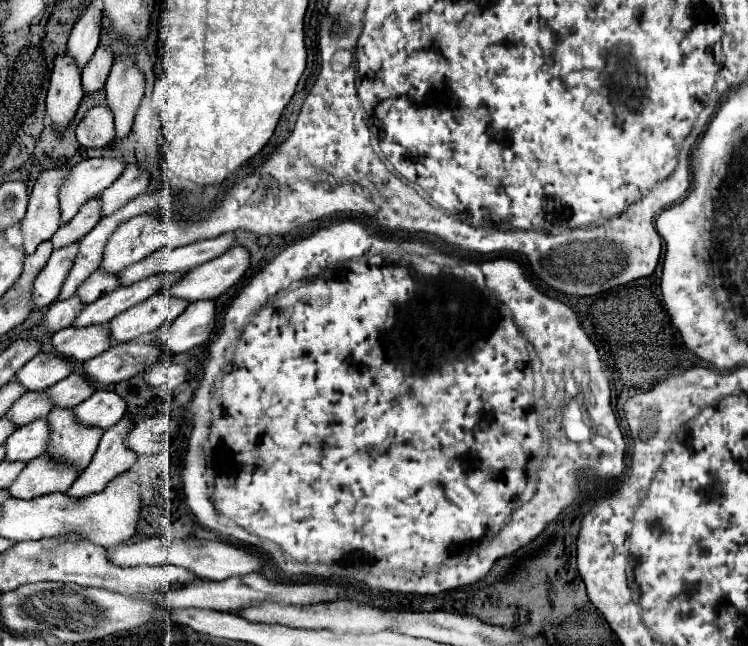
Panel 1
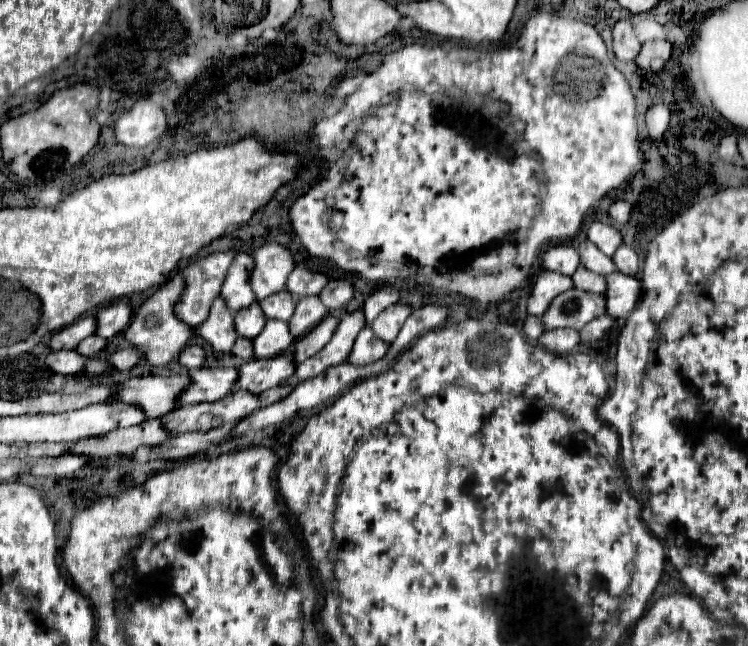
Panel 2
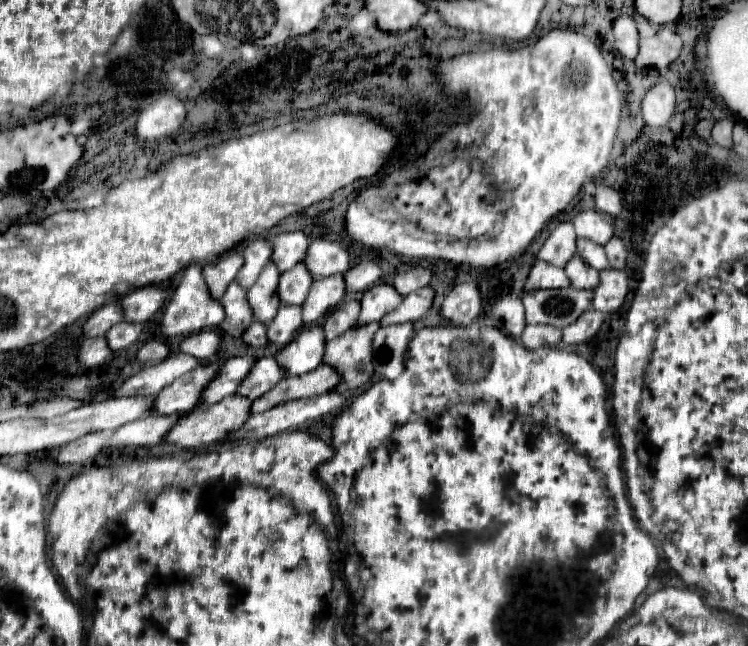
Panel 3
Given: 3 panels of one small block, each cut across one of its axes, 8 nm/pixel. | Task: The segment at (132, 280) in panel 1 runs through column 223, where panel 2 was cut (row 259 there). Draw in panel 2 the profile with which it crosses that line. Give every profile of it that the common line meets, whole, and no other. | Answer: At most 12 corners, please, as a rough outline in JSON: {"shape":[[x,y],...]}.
{"shape":[[236,254],[220,292],[230,312],[256,300],[252,254]]}

